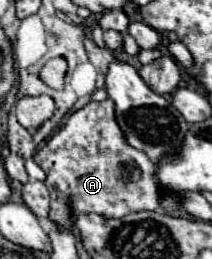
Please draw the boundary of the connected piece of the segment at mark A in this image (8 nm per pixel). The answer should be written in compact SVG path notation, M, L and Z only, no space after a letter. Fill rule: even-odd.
M91 100L85 108L71 114L65 126L47 140L33 160L47 174L45 184L51 192L49 218L65 228L71 228L75 218L85 212L95 212L103 218L123 218L141 210L159 210L161 192L157 190L157 184L153 184L155 164L145 152L127 144L125 134L115 120L113 100ZM117 160L133 160L133 164L145 172L145 180L141 180L141 184L121 184L121 180L113 176L113 164L117 164Z

